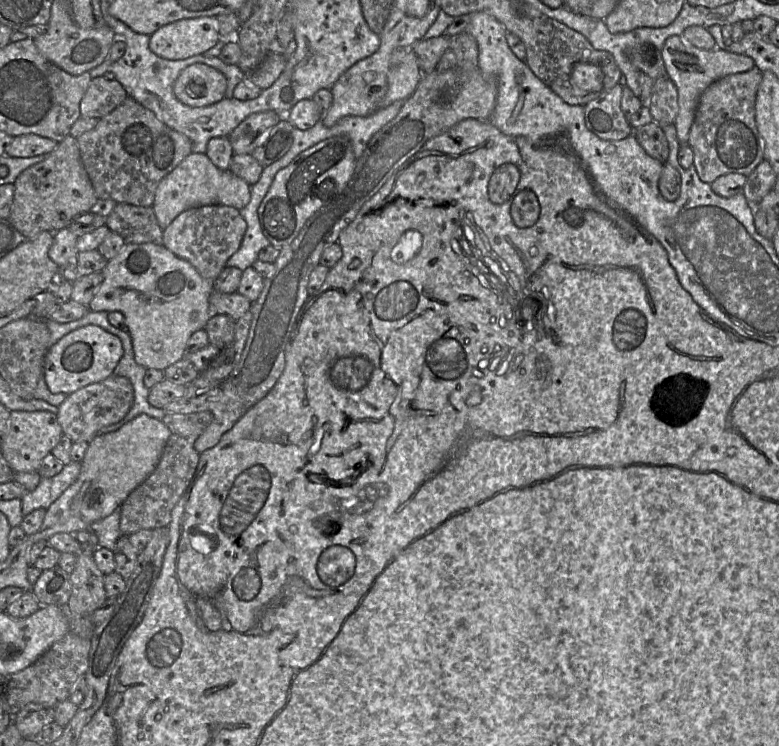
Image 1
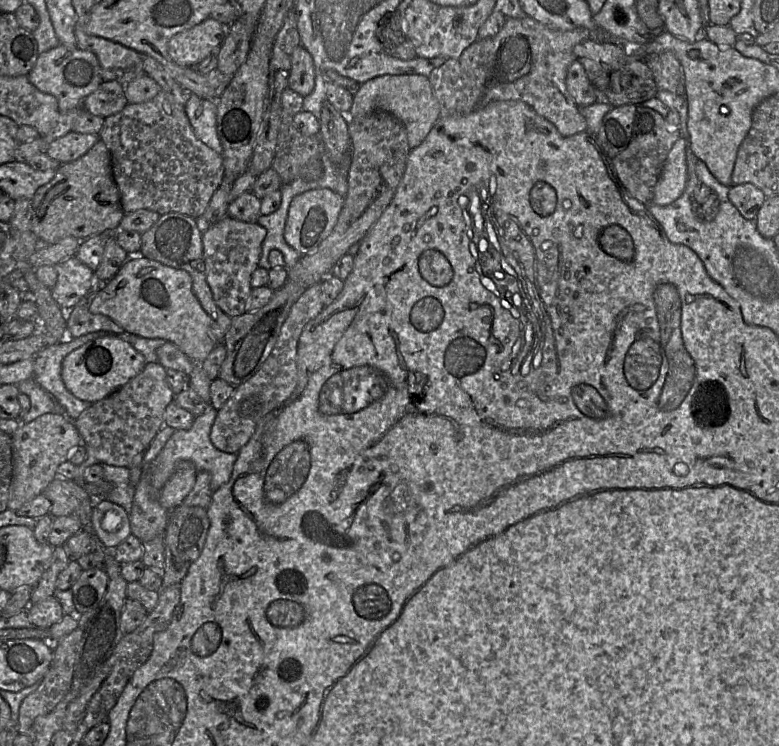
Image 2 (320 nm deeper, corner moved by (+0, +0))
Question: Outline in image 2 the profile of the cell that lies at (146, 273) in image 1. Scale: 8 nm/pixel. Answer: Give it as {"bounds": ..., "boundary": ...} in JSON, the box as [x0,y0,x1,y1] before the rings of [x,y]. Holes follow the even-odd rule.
{"bounds":[84,258,216,405],"boundary":[[[134,258],[132,260],[127,260],[118,273],[109,281],[107,282],[97,282],[94,283],[94,290],[90,291],[90,293],[84,299],[86,303],[89,303],[89,311],[93,314],[101,314],[107,316],[108,318],[115,321],[118,325],[120,325],[125,332],[134,334],[136,336],[140,336],[143,338],[149,339],[163,339],[166,342],[170,342],[178,347],[184,354],[186,354],[191,361],[193,362],[193,370],[191,374],[186,378],[186,387],[187,383],[189,384],[190,388],[193,389],[199,397],[208,405],[210,405],[210,383],[211,380],[207,377],[204,369],[203,369],[203,361],[212,351],[214,346],[216,345],[211,337],[211,318],[206,313],[206,311],[202,308],[201,304],[199,303],[198,299],[194,295],[192,291],[192,279],[190,275],[181,269],[175,269],[166,265],[163,265],[157,261],[150,260],[147,258]]]}

